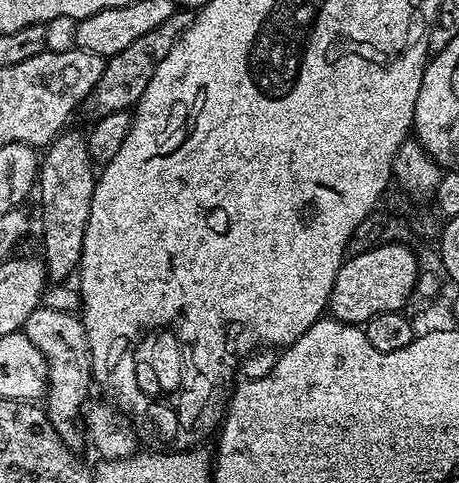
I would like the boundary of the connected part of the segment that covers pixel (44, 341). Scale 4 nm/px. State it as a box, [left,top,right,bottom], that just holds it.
[22,305,92,449]

